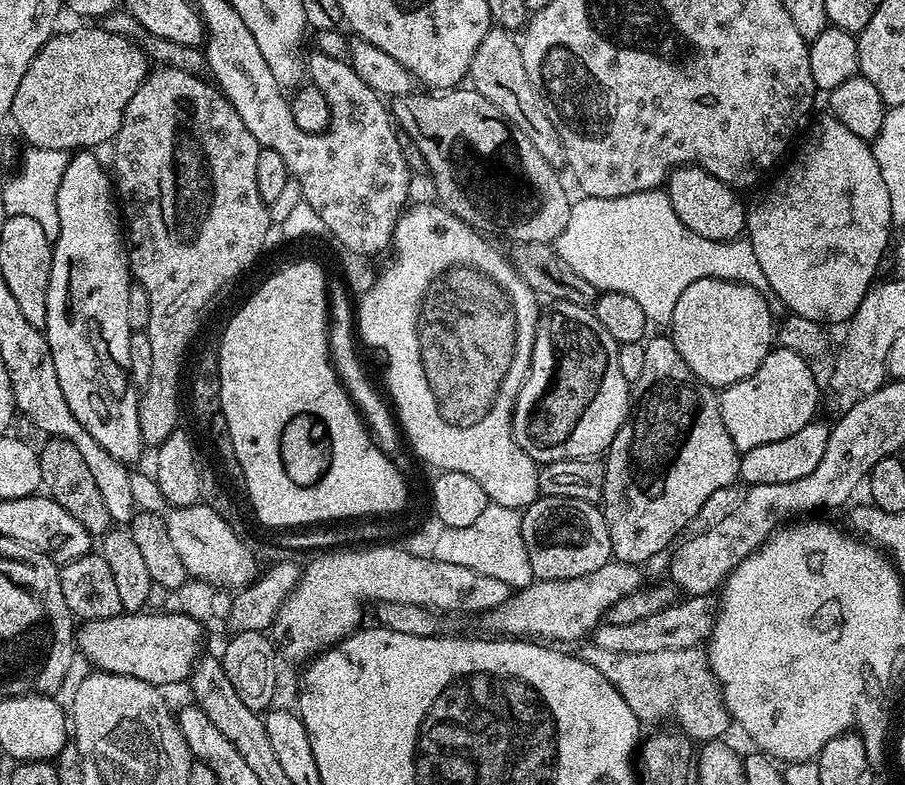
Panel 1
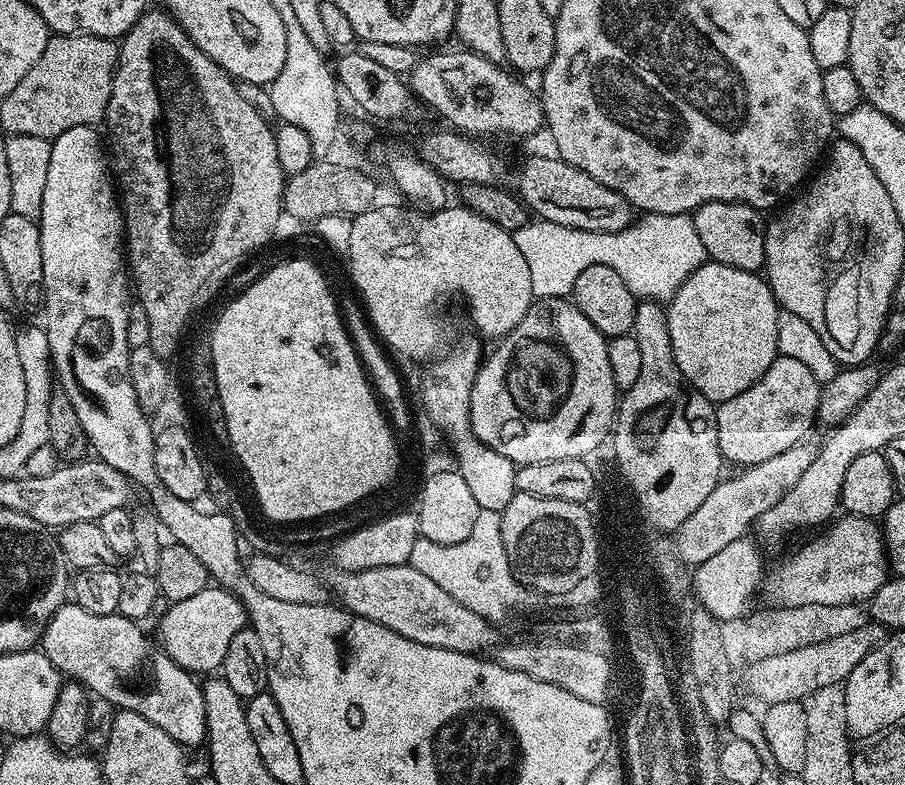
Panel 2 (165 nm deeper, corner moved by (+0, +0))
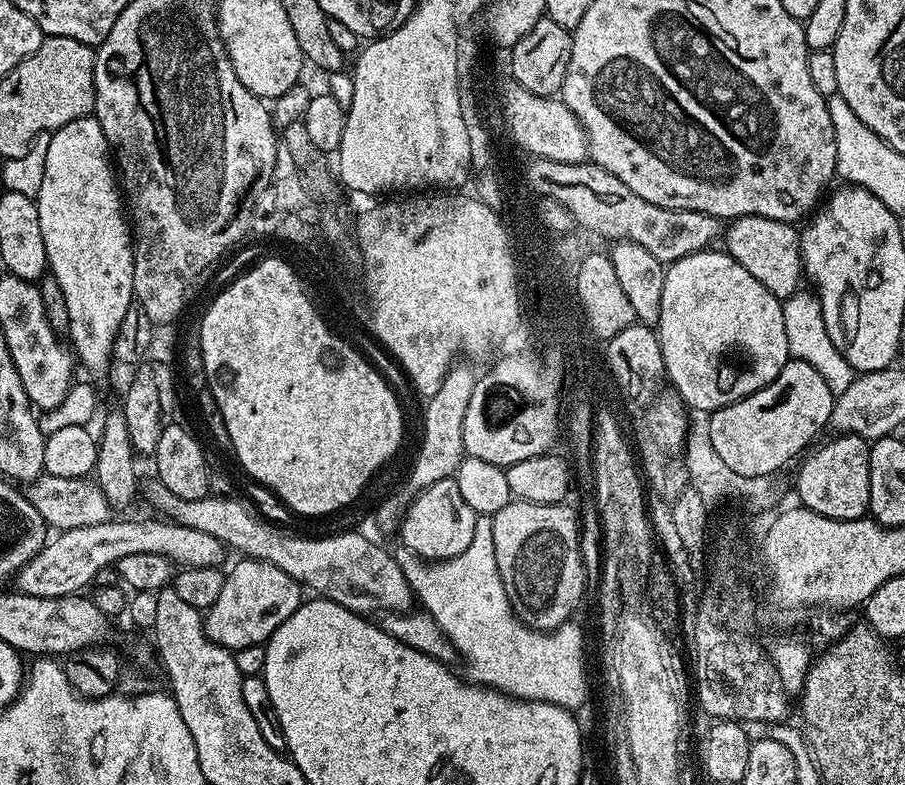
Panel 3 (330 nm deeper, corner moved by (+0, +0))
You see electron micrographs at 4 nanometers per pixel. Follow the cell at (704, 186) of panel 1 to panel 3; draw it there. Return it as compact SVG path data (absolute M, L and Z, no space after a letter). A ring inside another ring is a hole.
M738 216L728 227L722 244L728 255L736 259L738 266L743 266L749 274L754 274L754 278L758 278L758 282L762 282L762 286L766 286L766 290L770 290L770 294L782 302L801 291L804 254L800 250L800 232L792 229L795 227L789 221L761 216Z

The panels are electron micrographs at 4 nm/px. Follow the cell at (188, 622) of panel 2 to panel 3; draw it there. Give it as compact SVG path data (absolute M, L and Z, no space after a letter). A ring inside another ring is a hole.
M247 558L237 560L240 561L232 569L227 569L222 594L218 594L218 602L214 602L214 606L207 609L204 616L204 629L208 637L229 650L255 644L267 644L268 639L274 634L274 630L278 630L278 626L282 626L282 622L286 622L290 618L290 614L294 614L294 610L298 610L298 606L302 603L302 595L300 596L302 586L297 580L290 578L290 574L286 574L286 570L278 570L278 566L261 560Z

